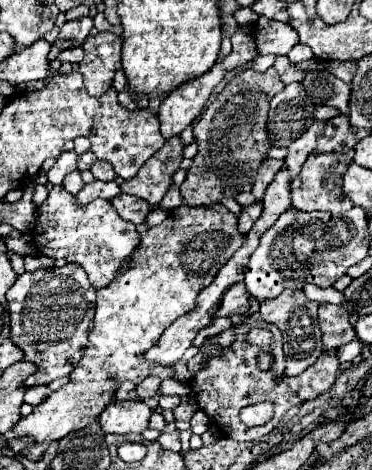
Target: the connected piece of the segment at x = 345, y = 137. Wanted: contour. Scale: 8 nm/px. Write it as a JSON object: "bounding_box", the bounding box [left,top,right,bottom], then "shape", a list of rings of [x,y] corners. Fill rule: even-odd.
{"bounding_box":[291,114,355,214],"shape":[[[341,114],[335,120],[331,120],[325,128],[325,134],[319,138],[317,148],[311,152],[311,156],[305,160],[301,172],[291,182],[291,202],[299,210],[327,210],[331,214],[343,212],[351,208],[351,200],[347,200],[341,184],[341,176],[345,172],[345,166],[353,160],[353,148],[355,148],[355,130],[351,124],[347,124],[347,116]]]}

